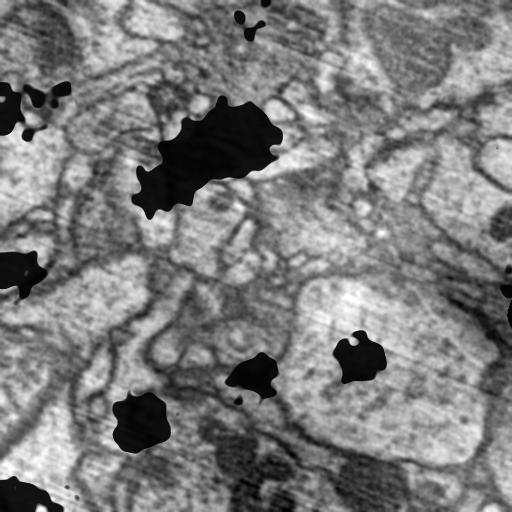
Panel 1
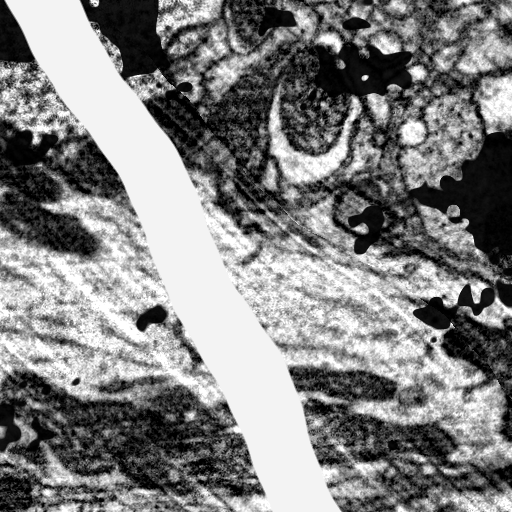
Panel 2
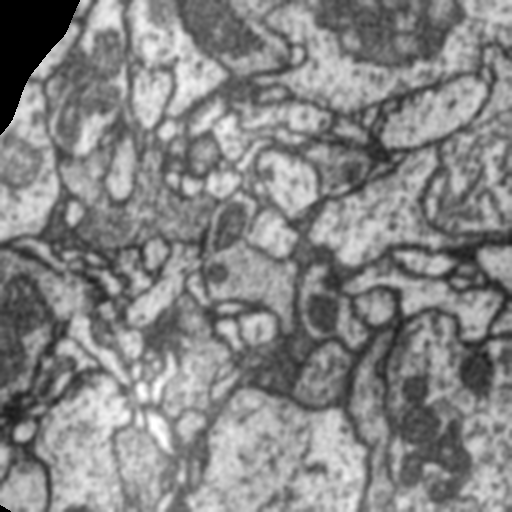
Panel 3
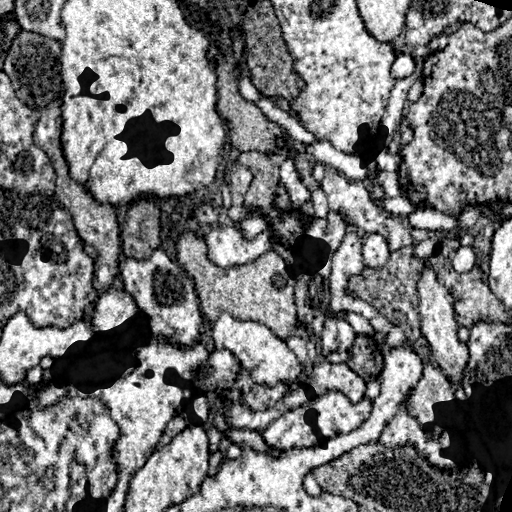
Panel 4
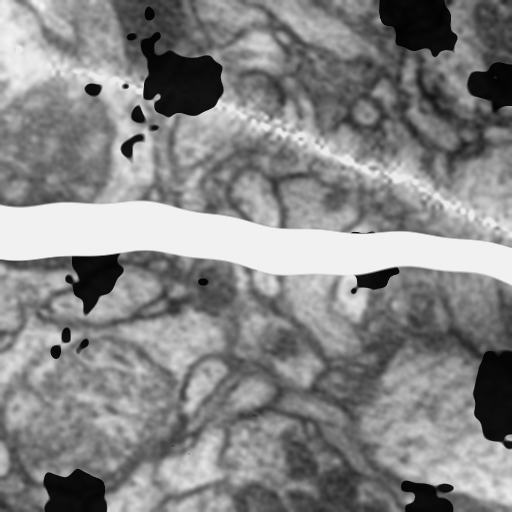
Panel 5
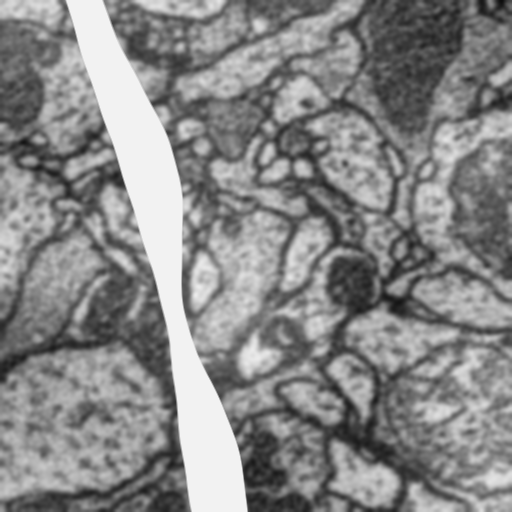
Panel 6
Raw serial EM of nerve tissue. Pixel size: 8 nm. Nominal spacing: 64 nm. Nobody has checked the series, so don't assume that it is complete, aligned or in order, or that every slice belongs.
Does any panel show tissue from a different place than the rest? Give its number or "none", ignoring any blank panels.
2

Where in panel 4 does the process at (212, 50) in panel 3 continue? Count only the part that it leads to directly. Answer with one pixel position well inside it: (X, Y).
(404, 506)

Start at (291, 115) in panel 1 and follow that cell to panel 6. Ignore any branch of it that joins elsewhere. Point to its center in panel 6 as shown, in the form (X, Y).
(201, 147)

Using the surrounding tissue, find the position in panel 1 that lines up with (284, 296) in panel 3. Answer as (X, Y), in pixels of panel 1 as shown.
(205, 268)

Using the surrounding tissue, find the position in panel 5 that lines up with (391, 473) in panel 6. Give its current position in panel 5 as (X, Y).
(161, 464)

